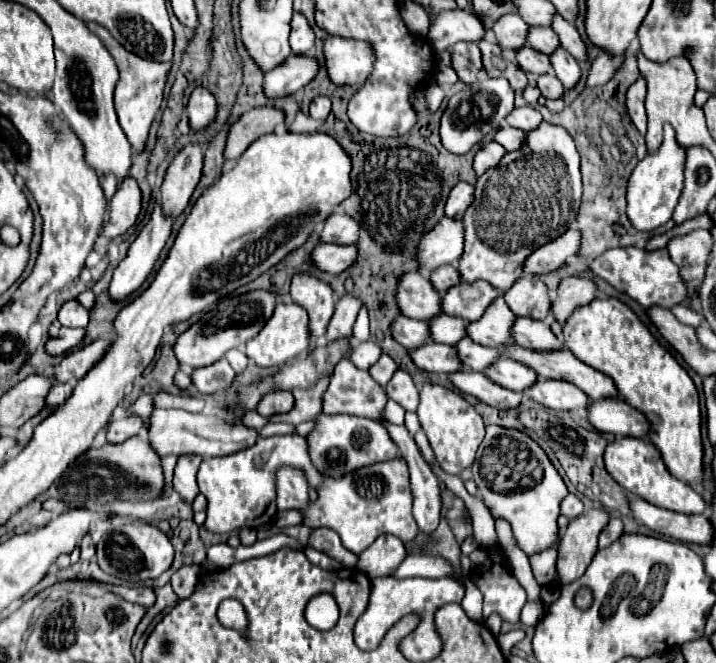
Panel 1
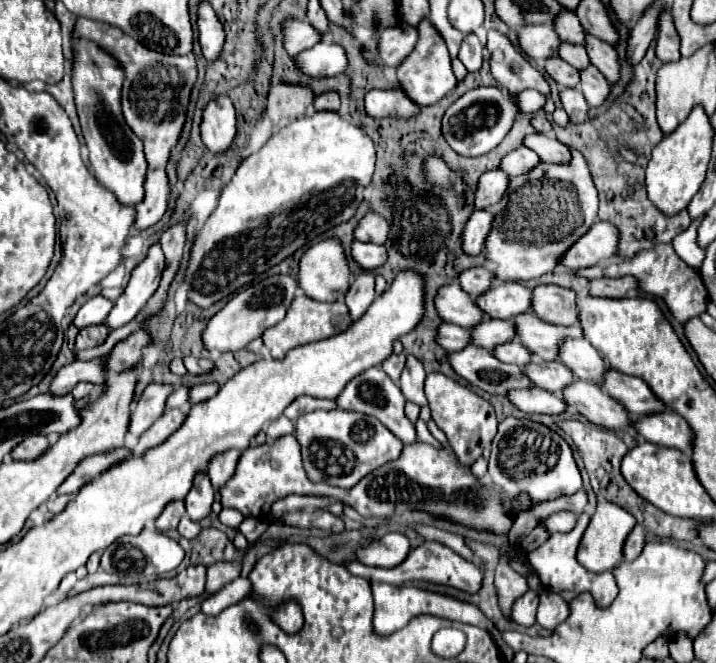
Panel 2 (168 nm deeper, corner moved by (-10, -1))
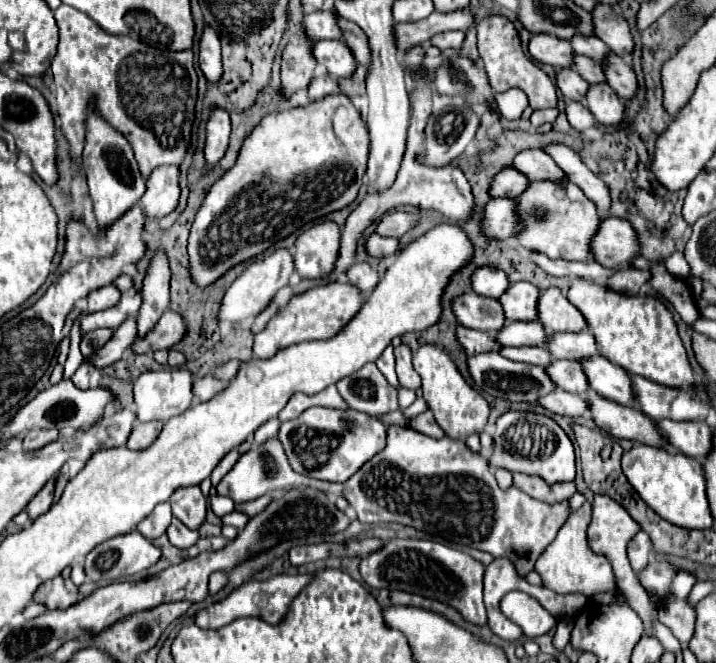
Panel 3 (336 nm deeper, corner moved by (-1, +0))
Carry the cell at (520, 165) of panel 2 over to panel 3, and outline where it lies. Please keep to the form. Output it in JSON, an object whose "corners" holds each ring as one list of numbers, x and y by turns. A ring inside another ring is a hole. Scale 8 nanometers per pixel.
{"corners":[[528,149,518,153,514,159,514,167,522,171,530,181,554,181,562,185,568,181,566,173,542,149]]}

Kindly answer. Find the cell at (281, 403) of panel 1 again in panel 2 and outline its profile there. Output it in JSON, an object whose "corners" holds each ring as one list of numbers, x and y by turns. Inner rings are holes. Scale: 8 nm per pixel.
{"corners":[[299,396,295,402,291,402,287,406,287,410,283,412,289,420,297,420,299,416,307,414,307,412,315,412,315,410,333,410,335,400,319,400,319,398,311,398,311,396]]}

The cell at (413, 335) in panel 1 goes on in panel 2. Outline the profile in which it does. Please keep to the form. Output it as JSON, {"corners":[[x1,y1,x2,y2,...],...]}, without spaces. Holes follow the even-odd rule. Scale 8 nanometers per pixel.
{"corners":[[443,322,443,324,439,324,439,338,435,338,435,340,443,346,443,350,455,352,469,344,469,330]]}

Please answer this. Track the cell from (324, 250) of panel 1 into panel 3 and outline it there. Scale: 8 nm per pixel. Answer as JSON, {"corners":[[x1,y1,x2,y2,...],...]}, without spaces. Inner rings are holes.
{"corners":[[374,233,374,235,368,239,366,247,368,247,368,253,374,255,374,257,384,257,386,253,388,253,388,255,394,255,394,253,400,251,400,239,382,237,382,235]]}

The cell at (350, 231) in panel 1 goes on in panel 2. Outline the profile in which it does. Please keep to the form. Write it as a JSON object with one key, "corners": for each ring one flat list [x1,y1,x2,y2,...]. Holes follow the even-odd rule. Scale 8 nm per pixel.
{"corners":[[367,212,359,224,353,230,355,240,359,242,373,242,373,244,383,244,387,240,387,232,389,232,389,224,379,218,373,212]]}

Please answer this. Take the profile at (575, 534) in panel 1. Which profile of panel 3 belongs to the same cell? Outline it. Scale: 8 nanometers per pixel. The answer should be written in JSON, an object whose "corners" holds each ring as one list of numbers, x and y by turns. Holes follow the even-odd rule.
{"corners":[[594,495,594,501,592,501,592,523,588,527,588,543,592,547,592,551,596,553,602,553,610,559,612,563,612,569,614,569,614,575,618,579,618,587,626,593,626,597,630,599,630,607,642,617,644,621,644,629,648,635,654,635,654,629,652,629,652,621,656,619,656,609,650,605,648,601,648,593,644,591,644,587,640,587,638,583,638,577,636,573,632,571,630,567,630,561,628,561,628,555,626,555,626,545,628,541,642,529,632,517,630,513,614,499,610,499,608,495]]}

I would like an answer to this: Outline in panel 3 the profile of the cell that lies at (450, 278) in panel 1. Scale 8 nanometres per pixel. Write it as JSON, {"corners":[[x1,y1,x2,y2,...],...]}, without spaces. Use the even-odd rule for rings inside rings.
{"corners":[[480,267,474,271,472,277,472,289,484,297,500,299,502,293,510,287,508,275,502,269,496,267]]}

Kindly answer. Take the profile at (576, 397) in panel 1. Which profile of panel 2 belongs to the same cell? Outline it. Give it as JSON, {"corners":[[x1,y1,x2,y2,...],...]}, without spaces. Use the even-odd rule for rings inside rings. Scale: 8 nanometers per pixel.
{"corners":[[575,378,567,390,563,390,563,400,569,408,577,410,589,422,603,426,603,428,623,428,631,426,631,420,623,406,613,400,607,392,603,392,595,382,583,382]]}

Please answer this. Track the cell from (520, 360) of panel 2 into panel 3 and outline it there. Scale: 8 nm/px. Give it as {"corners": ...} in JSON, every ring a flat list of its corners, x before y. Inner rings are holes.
{"corners":[[504,347,500,351,500,355,512,359,512,361,522,361,522,363,530,363,530,365,550,365,552,357,548,349,542,347]]}

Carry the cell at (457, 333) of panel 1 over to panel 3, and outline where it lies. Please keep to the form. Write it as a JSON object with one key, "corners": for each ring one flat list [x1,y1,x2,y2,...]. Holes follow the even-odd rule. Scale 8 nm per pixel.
{"corners":[[512,321,504,325,504,329,498,333,498,341,502,345,522,347,522,345,534,345,534,347,546,347,546,337,550,333,544,329,540,321]]}

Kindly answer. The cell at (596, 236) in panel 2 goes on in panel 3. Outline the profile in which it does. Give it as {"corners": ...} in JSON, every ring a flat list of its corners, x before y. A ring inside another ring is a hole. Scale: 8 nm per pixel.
{"corners":[[608,217,602,221,592,245,594,261,610,269,624,267,632,263,636,255,640,255,638,235,634,233,630,221,620,217]]}

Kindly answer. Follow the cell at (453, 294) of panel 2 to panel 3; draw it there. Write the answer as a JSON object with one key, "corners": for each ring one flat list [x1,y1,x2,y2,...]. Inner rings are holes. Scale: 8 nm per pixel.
{"corners":[[478,293,460,295,454,301,454,315,460,321,460,325,478,331,490,331,492,335,496,335,498,329,502,329,504,325,500,301,482,297]]}

